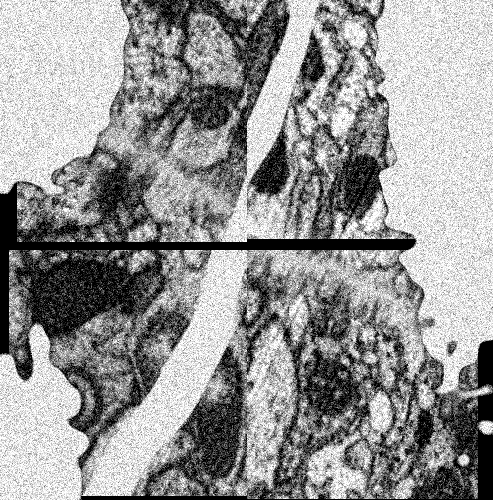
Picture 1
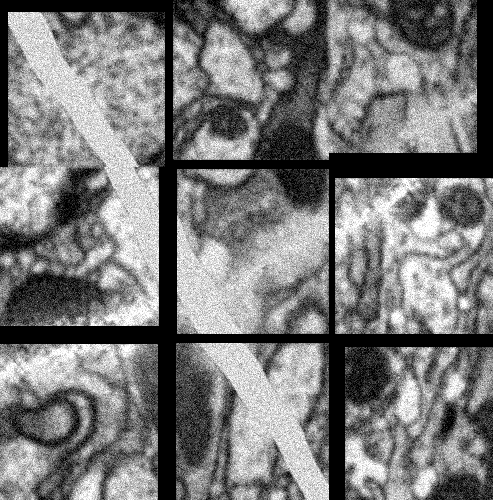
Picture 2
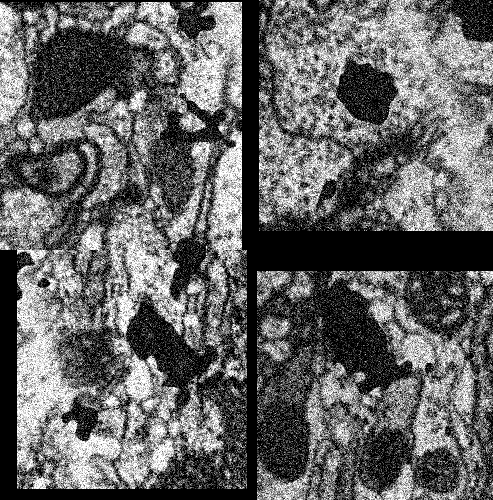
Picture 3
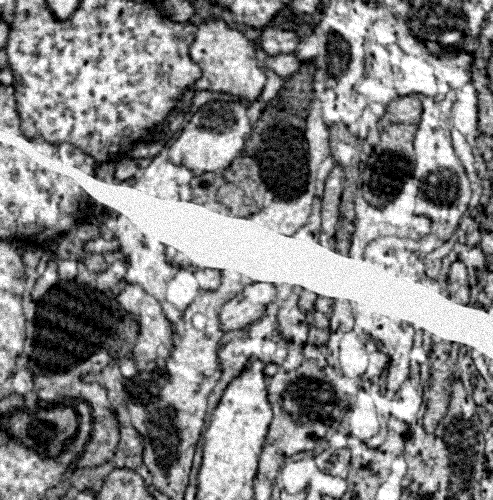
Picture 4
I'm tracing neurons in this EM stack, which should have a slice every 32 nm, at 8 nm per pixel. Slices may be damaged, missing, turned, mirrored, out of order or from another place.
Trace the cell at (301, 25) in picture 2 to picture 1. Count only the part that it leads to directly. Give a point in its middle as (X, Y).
(256, 0)

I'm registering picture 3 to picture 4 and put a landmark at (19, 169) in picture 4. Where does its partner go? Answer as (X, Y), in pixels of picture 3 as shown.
(282, 154)

